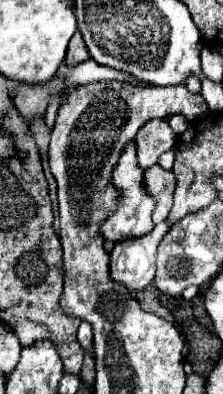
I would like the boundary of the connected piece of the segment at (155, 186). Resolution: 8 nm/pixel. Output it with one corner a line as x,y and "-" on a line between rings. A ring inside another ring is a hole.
153,165
153,167
145,169
143,187
155,199
153,223
165,221
167,215
169,215
171,203
173,203
173,189
175,189
175,175
173,175
173,171
167,171
167,169
159,167
159,165

